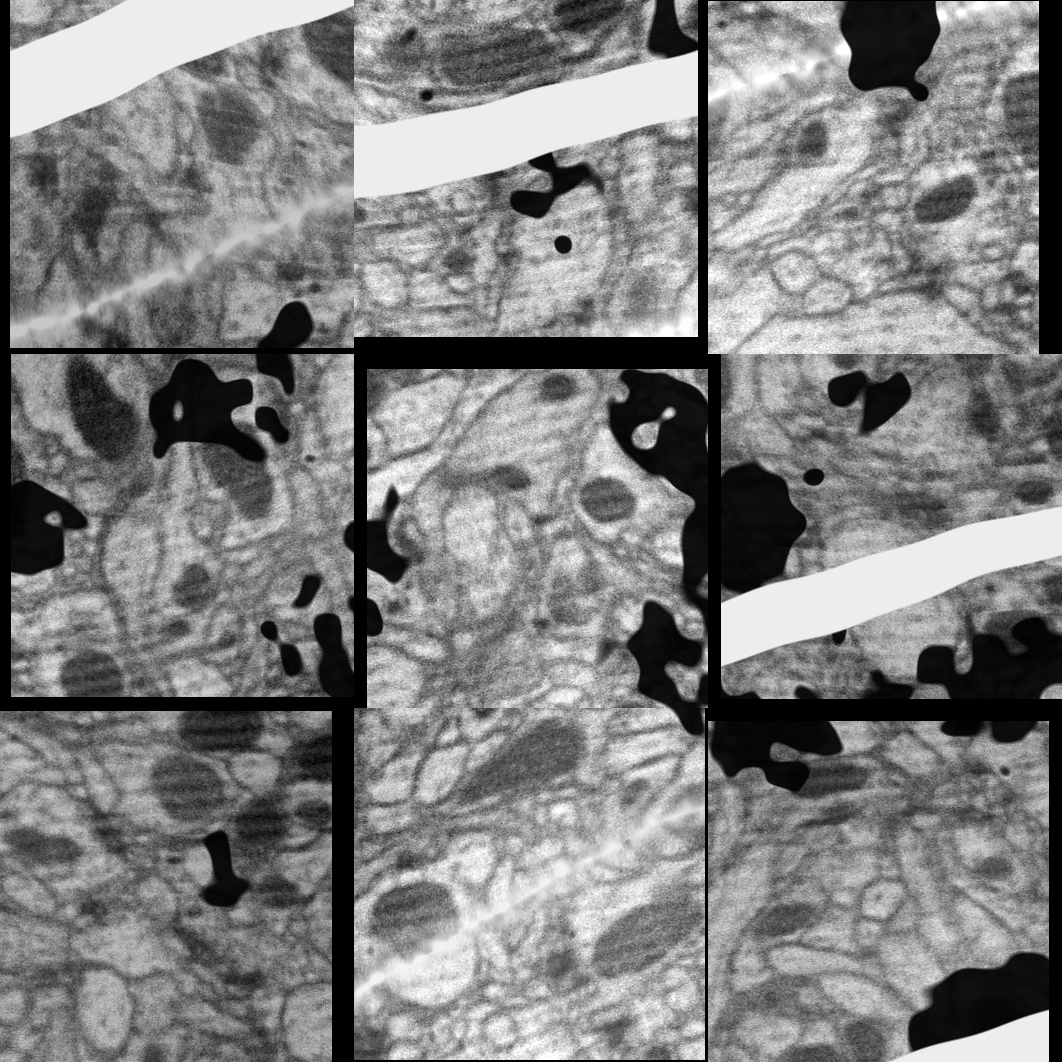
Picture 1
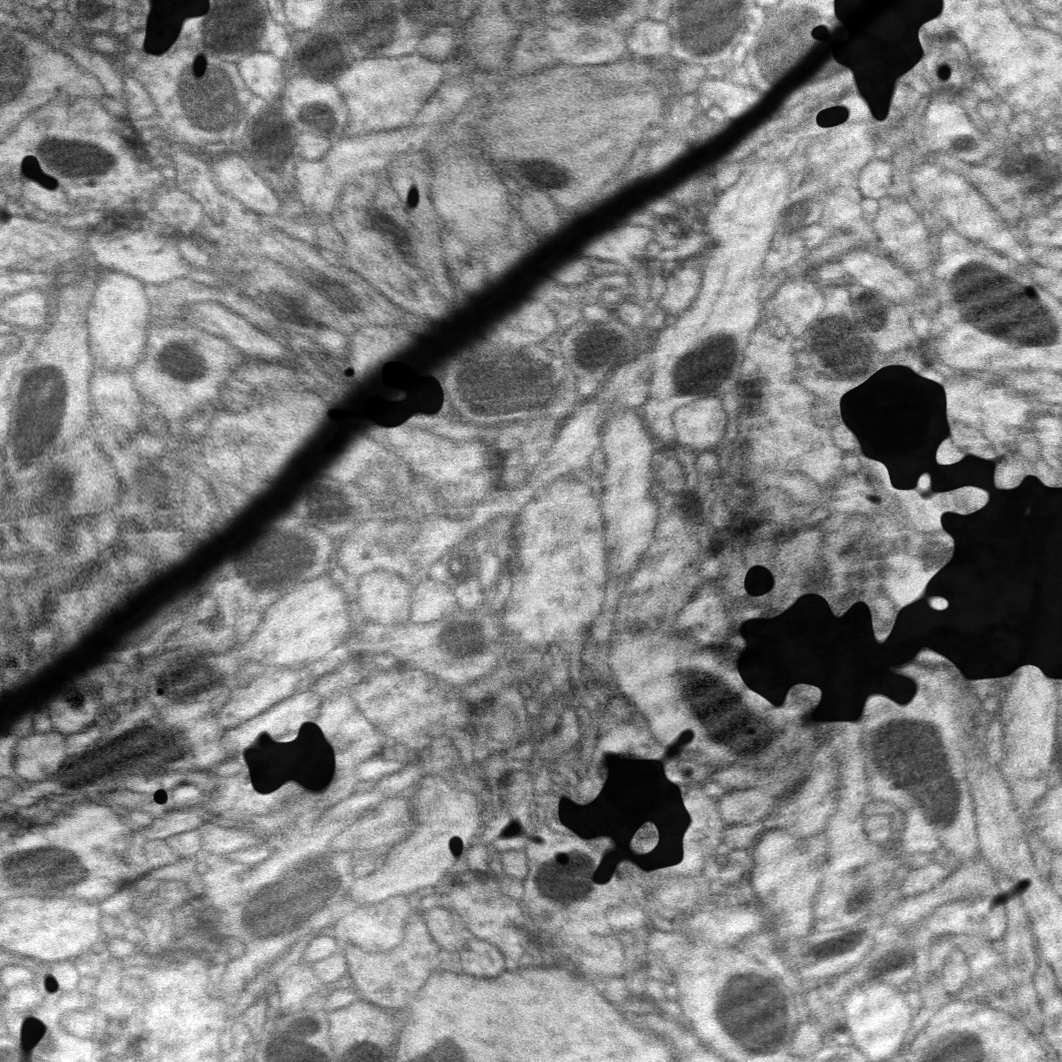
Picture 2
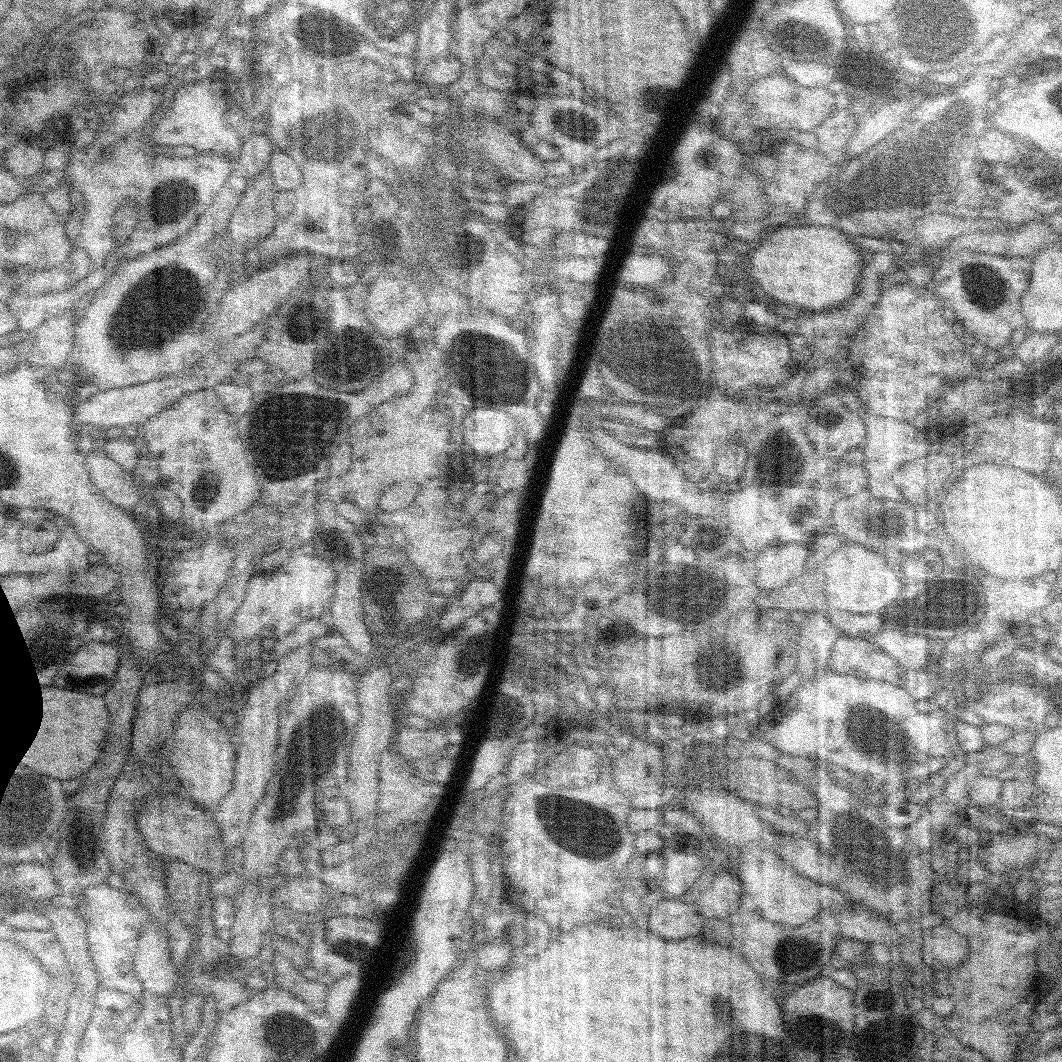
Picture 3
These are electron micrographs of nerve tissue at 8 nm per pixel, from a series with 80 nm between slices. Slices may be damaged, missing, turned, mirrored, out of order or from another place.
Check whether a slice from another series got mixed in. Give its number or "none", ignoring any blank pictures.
none

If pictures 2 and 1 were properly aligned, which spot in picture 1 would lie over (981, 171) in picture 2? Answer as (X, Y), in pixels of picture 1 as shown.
(1001, 894)

